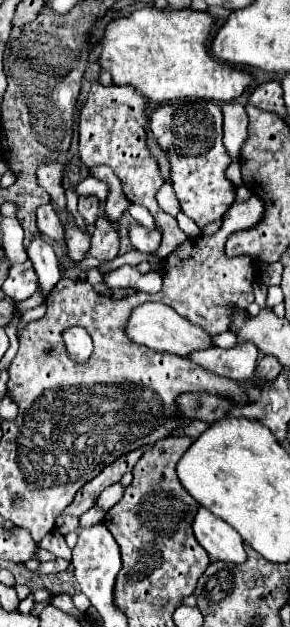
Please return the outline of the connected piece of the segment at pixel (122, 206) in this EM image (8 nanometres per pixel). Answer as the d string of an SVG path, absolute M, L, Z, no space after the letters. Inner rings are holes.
M97 166L97 168L91 168L91 176L99 178L101 182L105 180L107 186L109 186L109 196L107 196L107 202L105 202L105 216L109 220L119 220L127 208L129 208L129 200L123 196L123 186L121 186L121 180L107 168L107 166Z

